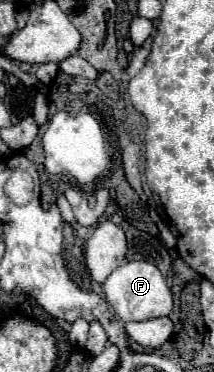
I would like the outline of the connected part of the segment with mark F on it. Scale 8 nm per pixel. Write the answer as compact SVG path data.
M125 262L117 270L111 272L107 282L103 284L107 302L111 304L113 312L119 316L121 322L131 322L131 320L151 320L151 318L161 318L169 316L173 308L173 294L171 288L167 286L165 276L159 272L157 266L149 262Z

